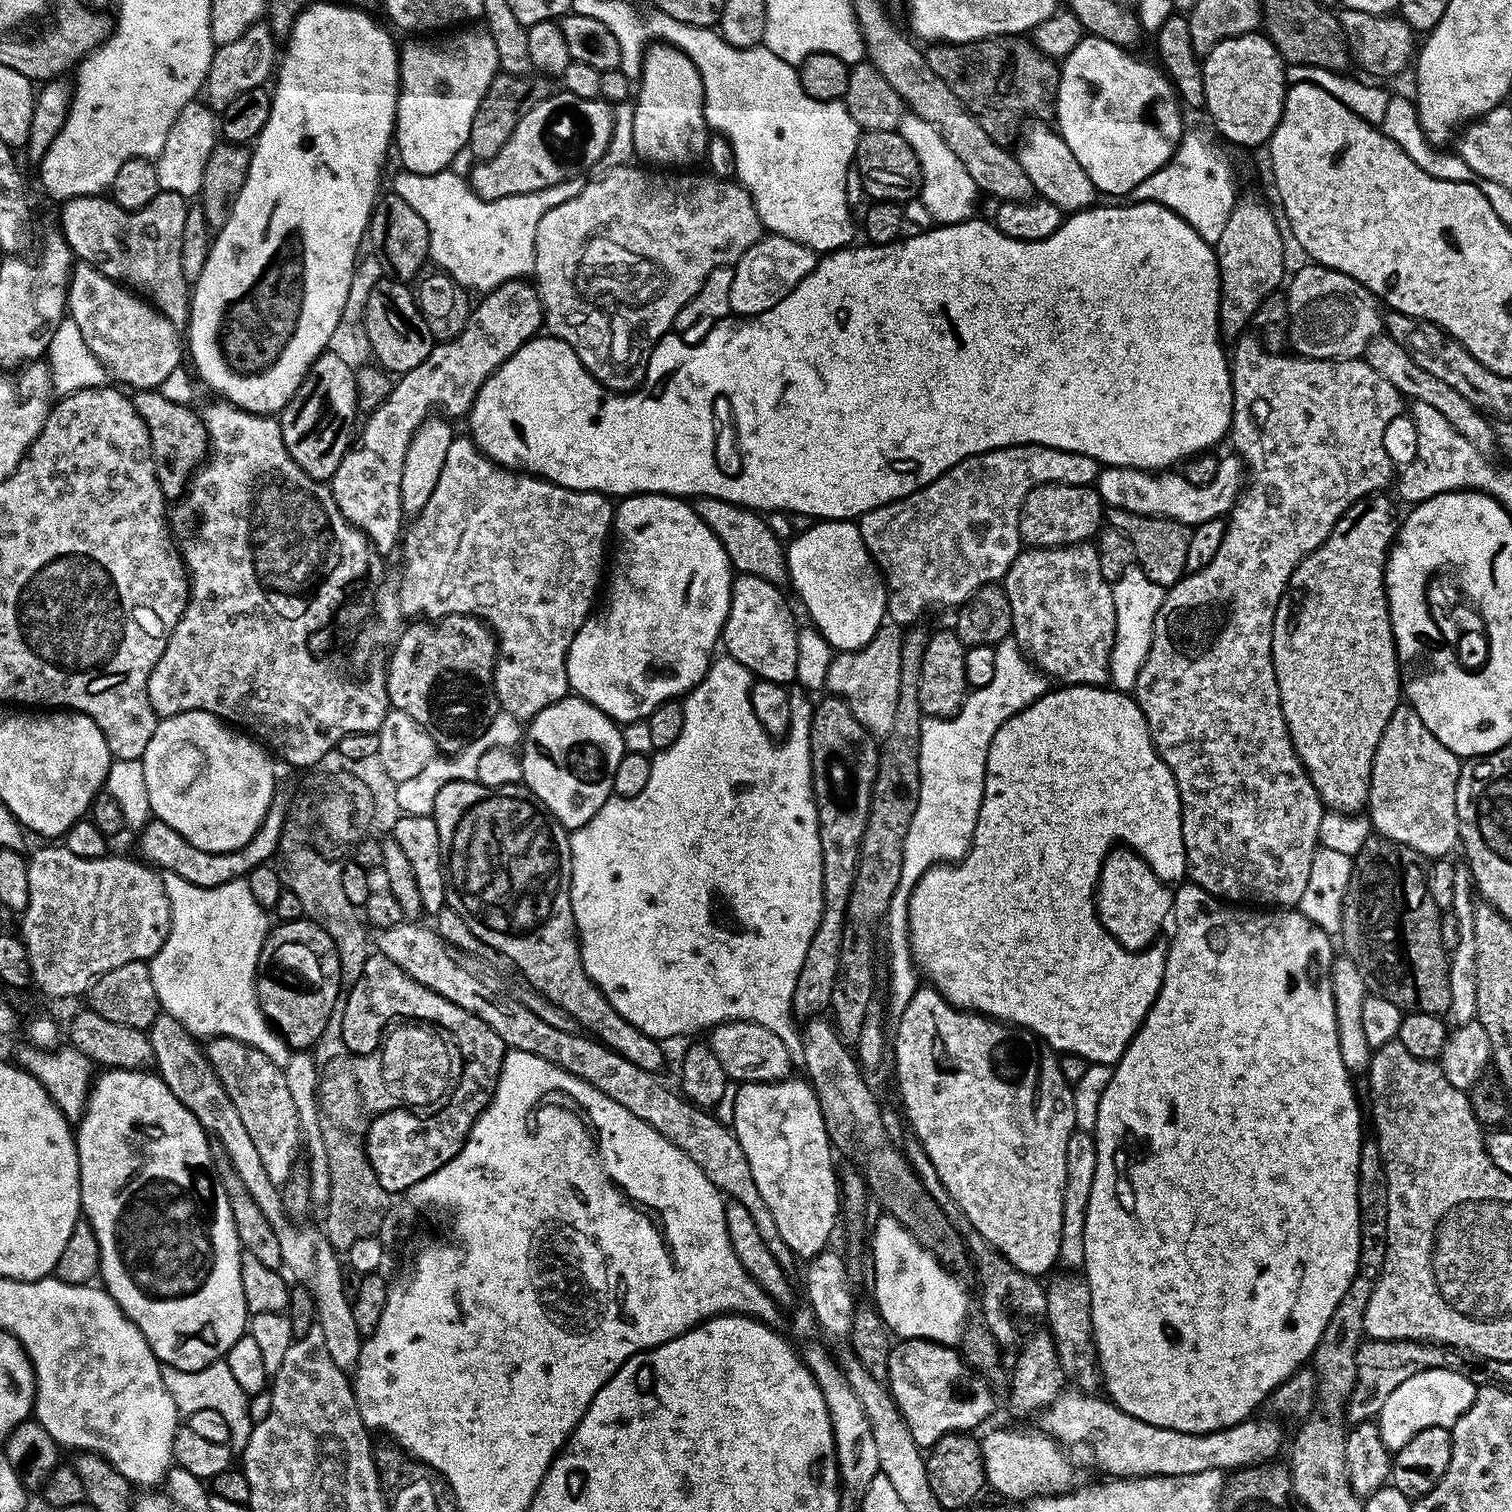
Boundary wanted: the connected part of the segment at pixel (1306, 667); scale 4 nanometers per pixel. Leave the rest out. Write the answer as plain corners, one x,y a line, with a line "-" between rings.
1384,494
1366,496
1344,511
1332,533
1326,538
1326,542
1313,550
1294,570
1288,588
1285,590
1278,610
1274,614
1272,661
1274,662
1274,674
1278,682
1282,714
1286,718
1286,726
1294,750
1303,762
1314,790
1320,796
1325,809
1333,812
1356,814
1367,805
1374,752
1378,750
1378,742
1382,739
1382,732
1386,730
1386,724
1390,722
1390,714
1394,714
1396,707
1402,703
1400,661
1396,659
1396,639
1394,638
1392,619
1388,609
1388,588
1384,585
1384,568
1388,565
1388,554
1398,531
1398,516
1396,520
1396,508
1386,497
1387,495

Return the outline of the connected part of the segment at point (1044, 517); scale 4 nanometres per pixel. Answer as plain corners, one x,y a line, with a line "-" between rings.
1043,484
1037,488
1031,488
1024,499
1023,515
1028,516
1036,524
1041,524
1044,528
1049,528
1052,532
1028,532
1022,536
1025,545
1034,548
1058,548
1066,544
1082,544
1091,541
1092,535
1105,523
1106,505
1101,500
1095,487
1074,486
1073,484

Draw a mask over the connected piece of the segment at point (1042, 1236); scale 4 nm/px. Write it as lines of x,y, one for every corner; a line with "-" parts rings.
931,986
917,987
916,992
908,1000
905,1008
899,1009
900,1021
896,1024
896,1084
900,1087
900,1100
904,1103
904,1112
908,1115
911,1131
915,1133
917,1139
920,1140
922,1146
933,1162
935,1170
938,1172
938,1178
941,1179
943,1186
949,1192
949,1198
953,1205
960,1207
960,1212
966,1219
972,1223
972,1228
989,1244
992,1248
997,1248
1002,1255
1005,1256
1007,1263
1013,1268
1024,1272
1035,1278
1043,1277
1043,1272
1051,1273
1052,1267
1057,1267
1060,1258
1060,1239
1062,1238
1062,1190
1066,1186
1066,1146
1070,1142
1070,1134
1077,1131
1076,1115
1074,1114
1074,1098
1072,1097
1072,1085
1066,1082
1066,1078
1062,1078
1062,1070
1060,1069
1060,1061
1057,1053
1049,1048
1039,1036
1032,1035
1031,1032
1015,1027
1002,1020
994,1020
991,1016
981,1016
978,1012
970,1012
963,1008
956,1008
949,1000
945,1000
941,992
937,992

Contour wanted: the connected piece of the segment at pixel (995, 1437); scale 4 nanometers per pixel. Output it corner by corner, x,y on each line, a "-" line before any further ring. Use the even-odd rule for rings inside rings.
996,1428
979,1439
987,1485
1008,1499
1028,1500
1034,1496
1062,1494
1072,1485
1073,1461
1058,1441
1043,1432
1026,1434

